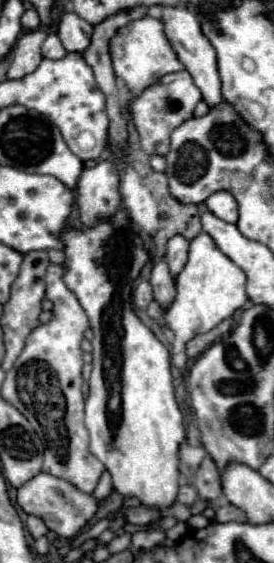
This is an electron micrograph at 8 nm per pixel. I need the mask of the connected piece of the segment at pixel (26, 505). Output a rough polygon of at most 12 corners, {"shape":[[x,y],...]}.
{"shape":[[38,473],[18,505],[60,537],[74,537],[100,501]]}

